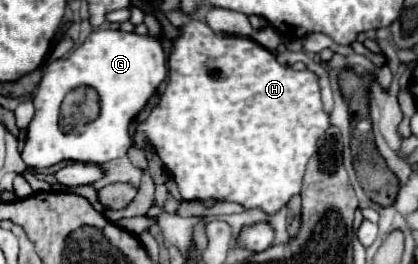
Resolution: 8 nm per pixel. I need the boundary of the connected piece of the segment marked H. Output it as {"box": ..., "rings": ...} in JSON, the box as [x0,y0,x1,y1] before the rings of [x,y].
{"box":[133,19,329,215],"rings":[[[197,19],[185,23],[179,29],[179,37],[173,41],[173,47],[171,47],[167,63],[169,63],[169,83],[167,83],[167,89],[161,95],[159,105],[149,113],[149,117],[143,123],[137,125],[137,131],[133,135],[133,145],[139,147],[139,149],[145,149],[147,145],[151,145],[155,149],[155,153],[163,161],[165,169],[169,171],[169,175],[173,175],[175,183],[179,185],[179,193],[181,193],[181,197],[185,201],[195,201],[195,199],[197,201],[203,201],[203,199],[231,201],[231,203],[243,205],[245,209],[261,209],[267,215],[275,215],[283,205],[287,205],[291,201],[291,197],[301,193],[305,167],[307,167],[311,155],[317,149],[319,137],[329,129],[329,115],[323,109],[319,79],[317,79],[317,75],[313,71],[309,71],[309,69],[295,71],[289,65],[281,65],[269,49],[261,47],[253,39],[235,37],[235,35],[217,35],[203,21],[197,21]]]}

